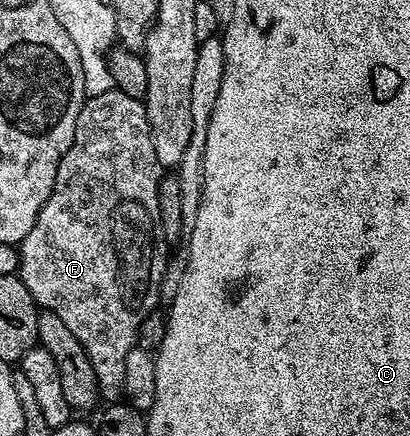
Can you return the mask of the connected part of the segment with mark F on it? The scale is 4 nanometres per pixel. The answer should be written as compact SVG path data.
M116 89L88 96L85 104L81 107L79 121L75 121L75 137L71 141L71 149L67 149L67 153L59 161L59 169L55 173L55 185L51 189L51 197L47 197L31 233L27 233L27 237L19 245L19 274L22 281L27 285L27 289L31 289L31 297L36 301L38 308L53 311L55 317L59 317L59 321L63 321L63 325L67 325L67 329L71 329L75 341L79 341L79 345L83 345L83 349L91 361L91 369L95 369L98 396L106 404L118 402L124 396L123 376L127 366L127 353L131 353L131 349L137 346L140 327L145 319L151 313L156 312L157 303L162 302L161 281L171 258L170 240L166 239L161 229L159 185L162 178L163 168L157 164L155 145L151 137L144 102L135 97L129 97L126 93Z

